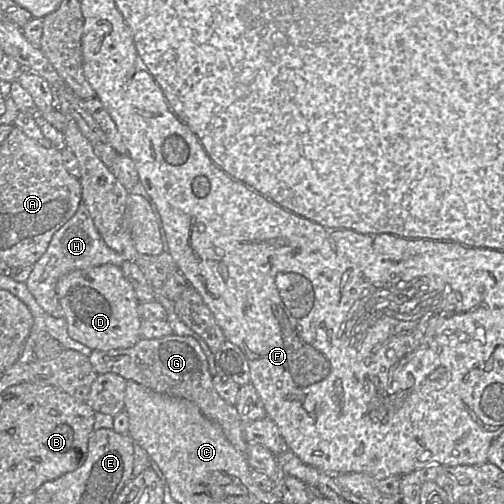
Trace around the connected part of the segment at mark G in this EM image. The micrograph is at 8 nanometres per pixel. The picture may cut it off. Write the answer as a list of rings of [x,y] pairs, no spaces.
[[[172,333],[161,338],[141,338],[131,348],[92,350],[88,358],[97,374],[115,373],[152,391],[192,401],[206,418],[221,427],[234,448],[246,456],[248,444],[243,438],[243,422],[235,406],[227,403],[215,390],[206,356],[193,337]]]

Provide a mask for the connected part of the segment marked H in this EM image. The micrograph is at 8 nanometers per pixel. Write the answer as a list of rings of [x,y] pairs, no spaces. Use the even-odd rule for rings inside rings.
[[[81,202],[74,216],[53,234],[46,252],[33,265],[32,272],[25,283],[37,303],[48,314],[61,318],[64,317],[64,311],[56,292],[56,285],[61,277],[75,270],[87,269],[103,264],[113,264],[121,267],[123,262],[123,257],[109,248],[104,242],[94,225],[87,207]]]

